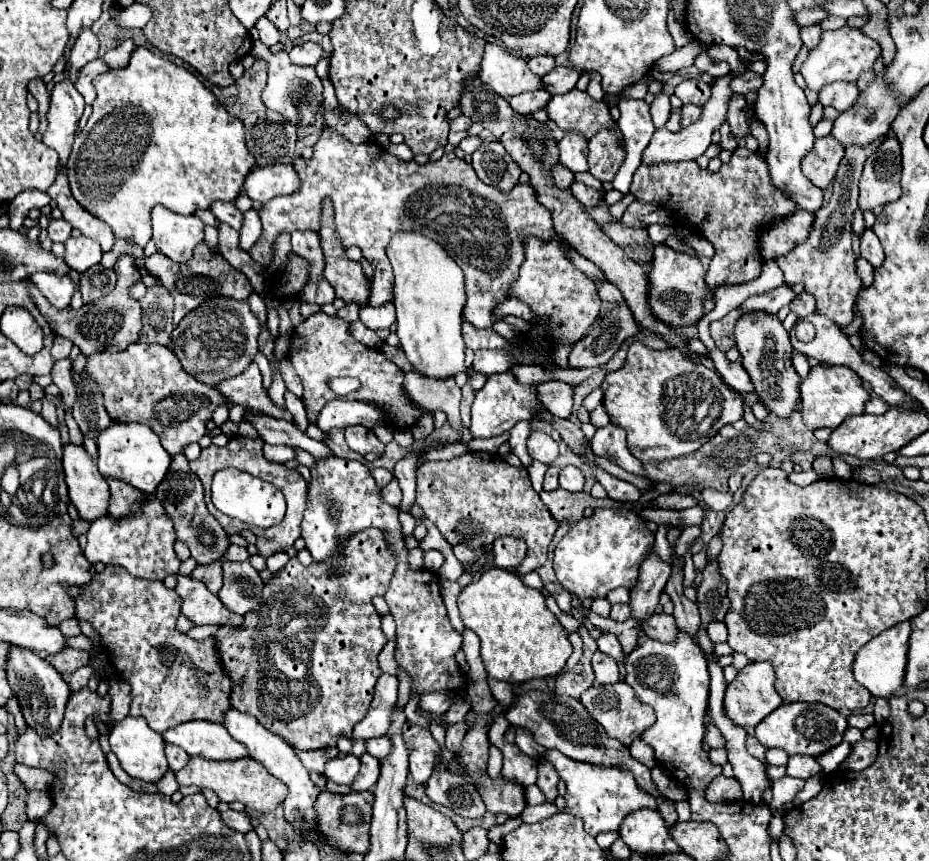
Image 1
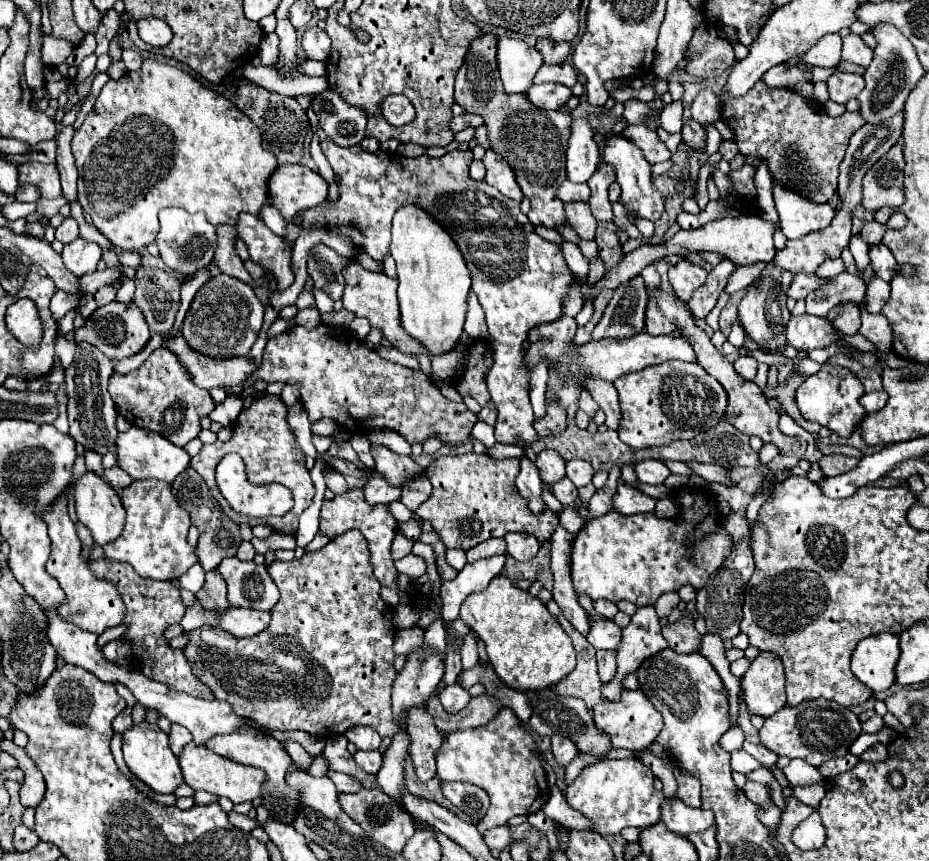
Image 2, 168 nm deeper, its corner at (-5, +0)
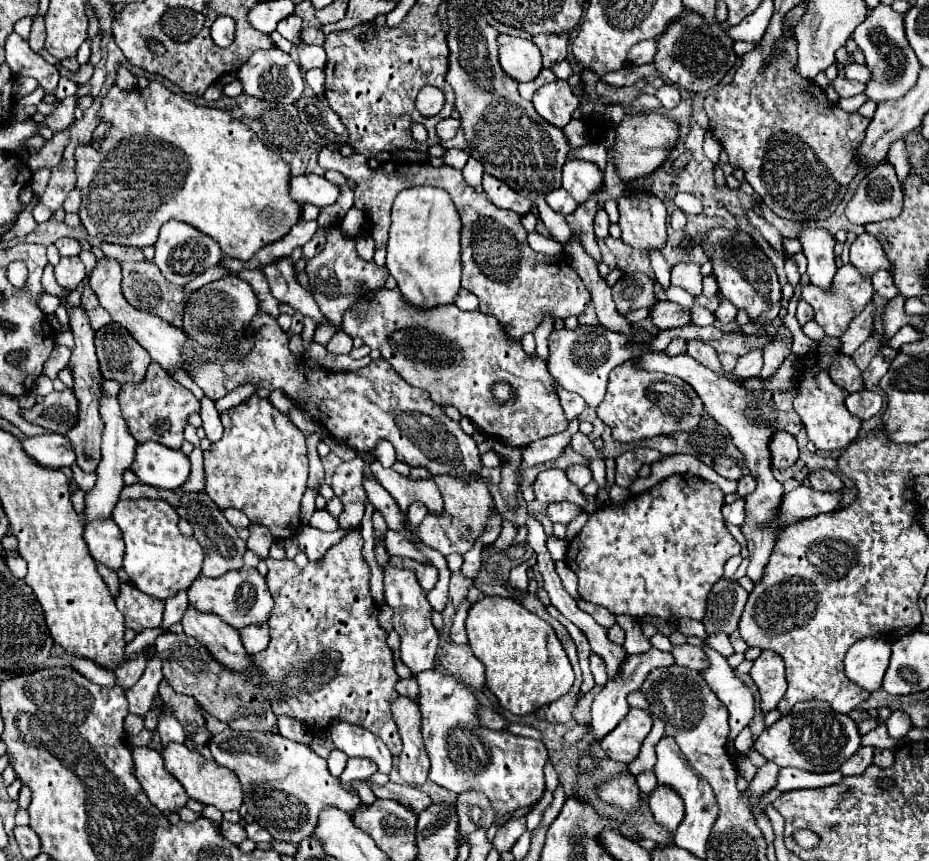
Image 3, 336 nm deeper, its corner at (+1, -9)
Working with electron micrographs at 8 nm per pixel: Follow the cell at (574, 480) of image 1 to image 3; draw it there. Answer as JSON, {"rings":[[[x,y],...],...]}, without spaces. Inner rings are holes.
{"rings":[[[571,465],[565,473],[567,473],[569,481],[575,483],[579,489],[583,489],[591,481],[591,469],[587,465]]]}

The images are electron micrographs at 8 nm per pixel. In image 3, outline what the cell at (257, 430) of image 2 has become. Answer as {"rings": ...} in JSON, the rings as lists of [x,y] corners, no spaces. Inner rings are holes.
{"rings":[[[257,395],[245,399],[237,407],[221,413],[221,423],[225,427],[223,437],[213,443],[205,453],[205,493],[219,505],[219,509],[237,507],[241,509],[253,523],[261,523],[271,529],[273,537],[287,539],[299,531],[299,505],[301,497],[307,489],[307,445],[305,445],[305,433],[301,433],[291,419],[277,411],[267,399],[261,399]]]}

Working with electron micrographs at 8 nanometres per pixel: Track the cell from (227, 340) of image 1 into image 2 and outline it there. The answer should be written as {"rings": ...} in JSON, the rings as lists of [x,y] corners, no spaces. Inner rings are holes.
{"rings":[[[221,274],[201,288],[185,316],[181,332],[193,350],[201,350],[201,354],[209,354],[209,358],[235,358],[237,354],[247,354],[253,348],[261,322],[263,306],[253,288],[233,276]]]}

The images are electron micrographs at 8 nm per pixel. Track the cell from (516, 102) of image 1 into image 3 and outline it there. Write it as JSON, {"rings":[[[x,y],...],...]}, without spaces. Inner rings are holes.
{"rings":[[[555,79],[535,93],[533,105],[545,121],[563,129],[571,121],[571,113],[579,107],[579,99],[571,93],[567,81]]]}

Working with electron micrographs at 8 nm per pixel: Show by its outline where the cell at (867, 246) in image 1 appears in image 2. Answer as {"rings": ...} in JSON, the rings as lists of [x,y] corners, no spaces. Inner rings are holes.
{"rings":[[[875,244],[869,248],[869,258],[871,258],[871,266],[875,270],[875,274],[883,280],[891,280],[897,274],[897,264],[893,254],[887,250],[885,244]]]}

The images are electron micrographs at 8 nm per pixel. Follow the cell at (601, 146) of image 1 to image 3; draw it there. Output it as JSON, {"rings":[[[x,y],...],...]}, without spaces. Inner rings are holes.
{"rings":[[[597,211],[597,217],[595,217],[595,235],[599,239],[605,239],[609,235],[609,217],[605,211]]]}

